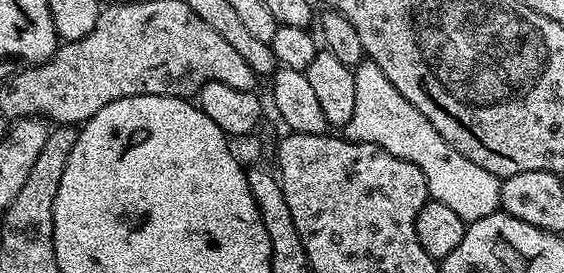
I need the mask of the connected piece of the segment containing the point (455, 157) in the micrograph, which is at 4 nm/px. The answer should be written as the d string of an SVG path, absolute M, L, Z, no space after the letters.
M371 62L357 65L353 77L355 78L355 114L351 114L351 122L343 130L347 140L367 142L387 150L387 154L395 154L395 158L403 158L403 162L411 162L411 166L419 166L427 180L427 190L432 199L443 202L459 218L472 222L479 218L487 218L487 214L498 211L501 207L501 180L495 174L483 170L483 166L475 166L471 158L463 158L459 150L455 150L403 98L387 80L387 74L379 70Z

